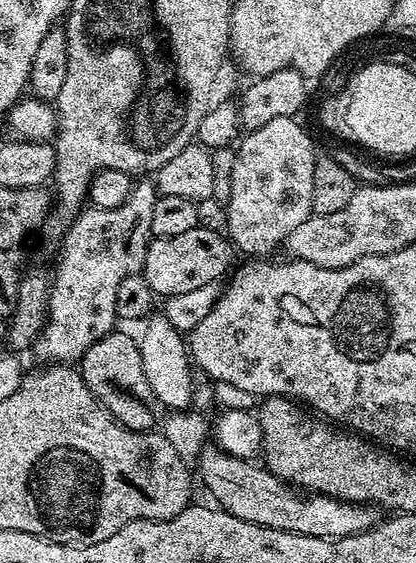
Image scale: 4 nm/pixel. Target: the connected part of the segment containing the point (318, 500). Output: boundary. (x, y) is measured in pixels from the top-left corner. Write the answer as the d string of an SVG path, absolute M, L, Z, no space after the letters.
M216 444L202 445L195 466L196 469L201 469L200 485L202 482L213 493L212 501L220 509L226 510L231 516L239 516L239 520L247 520L263 528L295 532L299 536L346 538L367 532L379 521L378 511L372 505L340 502L337 498L328 498L326 494L302 492L276 478L264 465L247 458L231 456Z

